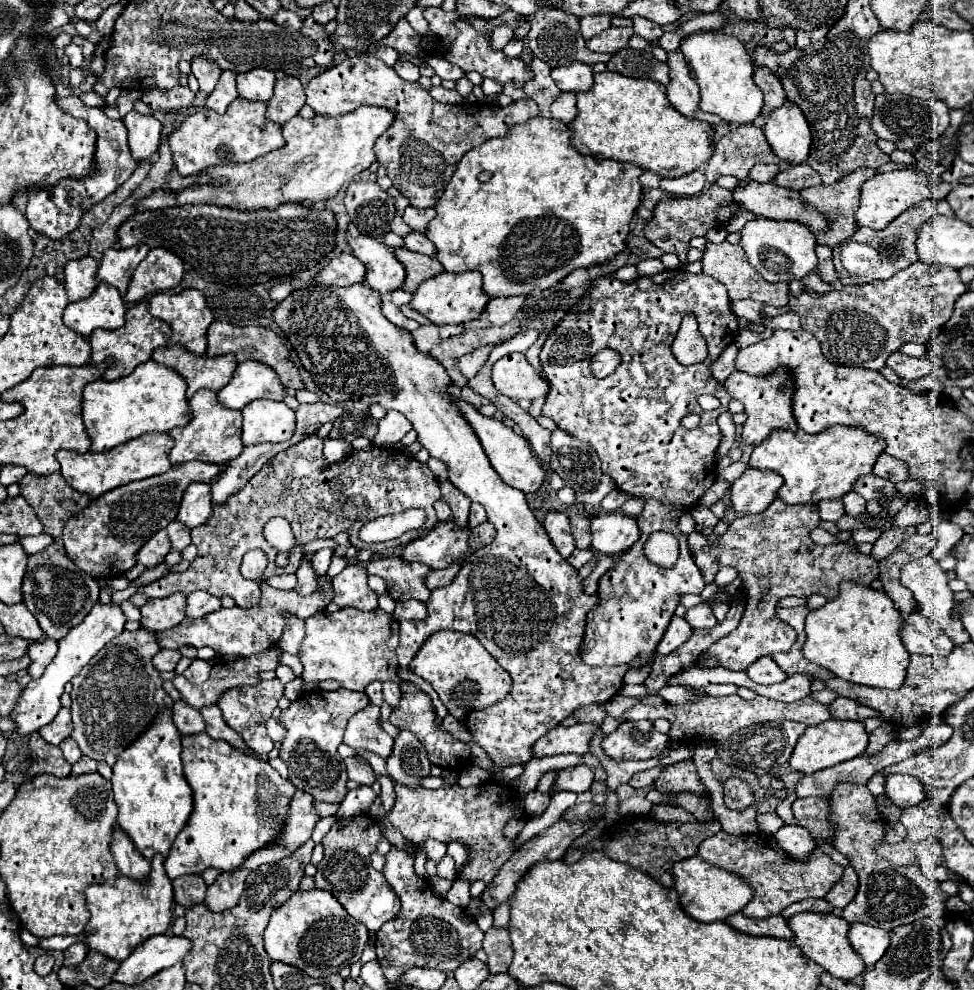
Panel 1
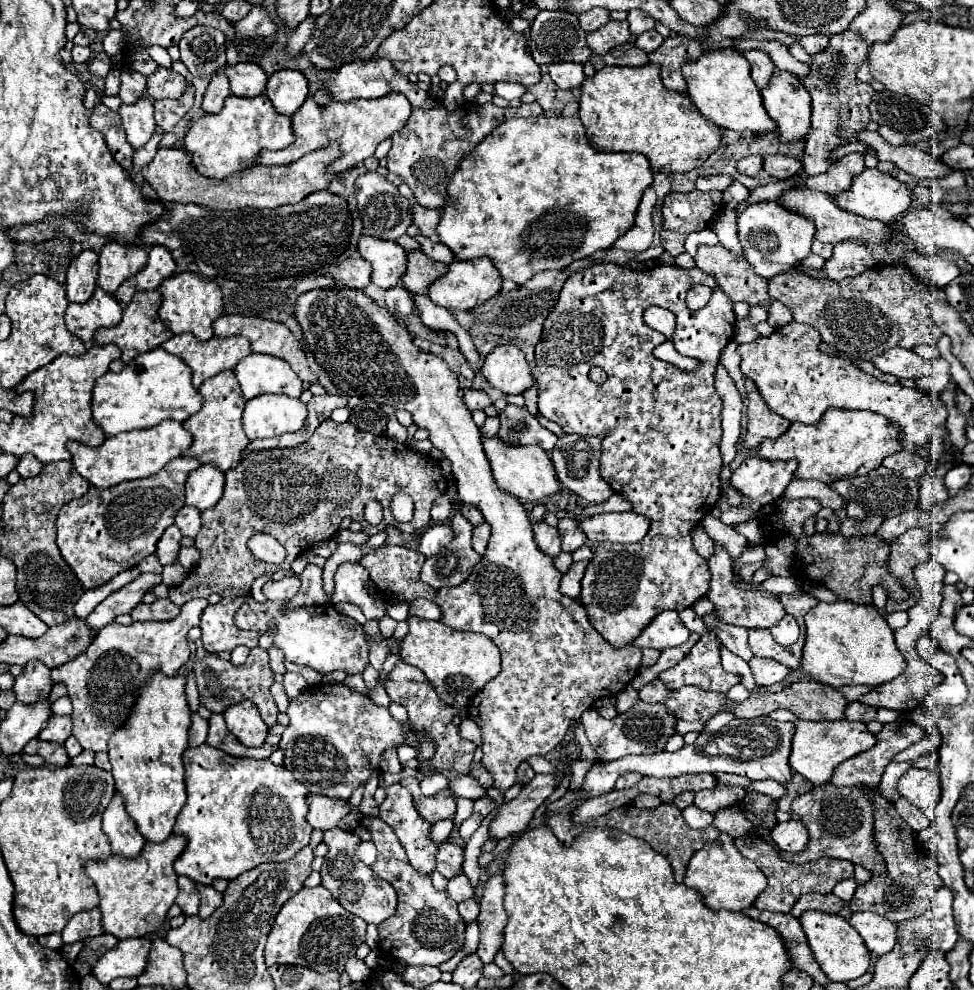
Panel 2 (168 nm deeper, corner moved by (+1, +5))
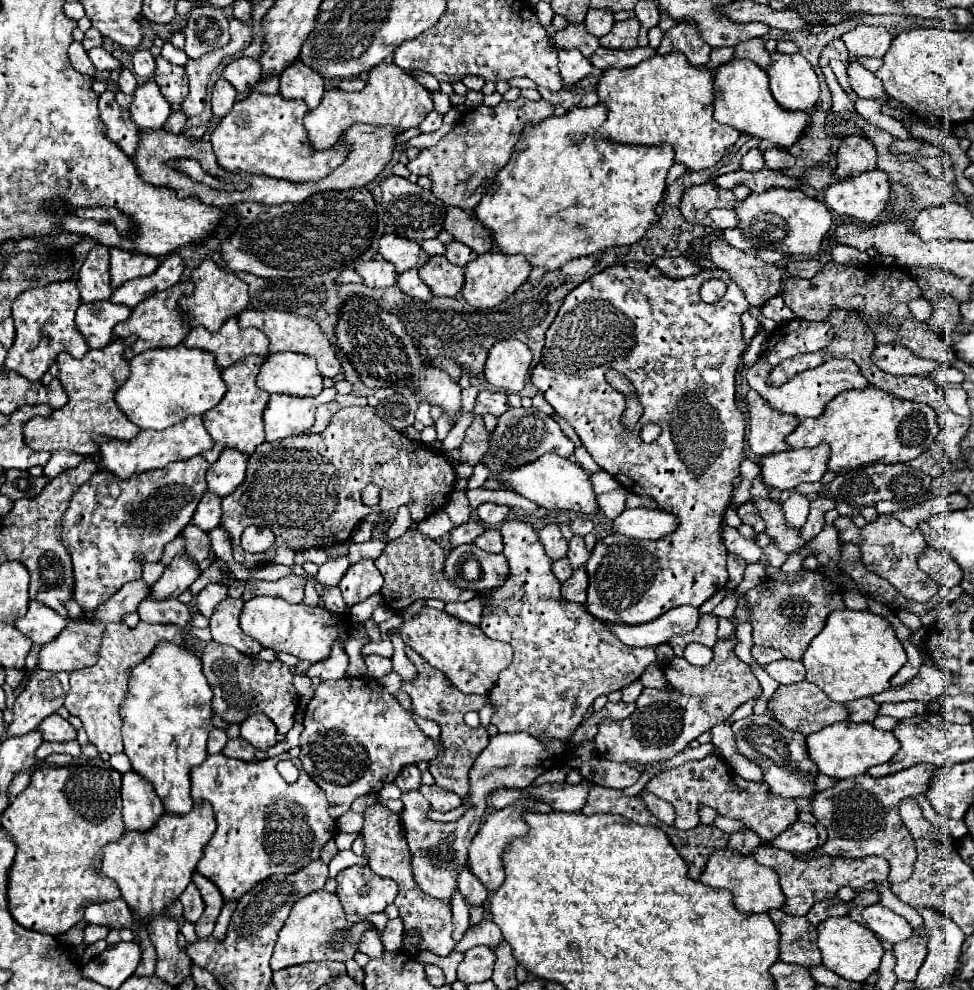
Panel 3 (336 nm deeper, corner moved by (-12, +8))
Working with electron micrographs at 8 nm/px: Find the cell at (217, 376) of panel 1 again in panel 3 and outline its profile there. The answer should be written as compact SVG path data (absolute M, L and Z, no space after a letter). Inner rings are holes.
M230 318L216 334L198 326L192 328L182 342L188 348L200 348L216 356L216 366L220 370L232 366L246 356L266 356L268 336L258 328L238 328L236 318Z

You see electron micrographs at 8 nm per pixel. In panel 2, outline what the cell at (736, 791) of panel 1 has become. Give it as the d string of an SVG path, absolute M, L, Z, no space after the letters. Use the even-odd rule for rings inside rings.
M725 807L717 811L713 827L717 827L719 833L727 833L731 839L743 837L753 829L753 825L735 807Z

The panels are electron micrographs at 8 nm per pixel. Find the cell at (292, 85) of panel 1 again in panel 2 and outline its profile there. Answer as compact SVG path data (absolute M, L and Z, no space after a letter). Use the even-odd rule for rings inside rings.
M281 69L275 71L265 87L267 97L271 99L273 107L281 115L293 115L303 105L303 101L309 95L307 79L297 69Z

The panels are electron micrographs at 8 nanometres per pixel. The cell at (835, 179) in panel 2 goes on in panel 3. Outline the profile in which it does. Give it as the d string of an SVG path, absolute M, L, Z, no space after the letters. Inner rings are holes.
M848 136L838 148L838 168L834 170L836 178L844 180L854 174L876 168L876 150L874 144L862 136Z

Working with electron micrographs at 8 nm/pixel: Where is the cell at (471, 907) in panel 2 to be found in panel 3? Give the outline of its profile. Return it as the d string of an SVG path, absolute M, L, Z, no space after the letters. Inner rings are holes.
M482 918L480 924L474 924L468 928L468 932L464 934L464 938L458 942L458 946L454 948L454 951L465 952L472 946L478 946L478 944L484 944L488 948L496 946L498 942L502 942L502 932L500 928L494 924L492 918Z

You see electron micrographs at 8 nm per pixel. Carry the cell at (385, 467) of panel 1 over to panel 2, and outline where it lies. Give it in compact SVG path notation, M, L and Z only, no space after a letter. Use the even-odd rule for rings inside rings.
M325 419L303 445L249 453L239 465L227 471L221 501L201 513L203 527L195 537L195 547L201 551L199 565L181 585L169 587L169 599L183 605L197 597L209 597L211 593L219 593L221 597L245 597L255 577L273 573L273 569L289 569L299 551L333 539L345 517L359 521L367 535L385 531L387 525L395 525L403 533L421 531L431 521L429 511L433 501L443 495L445 489L447 481L437 461L429 455L421 455L407 443L399 443L387 435L357 431L349 421L335 423L333 419ZM399 491L415 501L415 517L409 523L397 523L389 509L391 497ZM371 497L383 505L383 521L375 527L365 527L363 507ZM253 533L273 535L285 547L287 559L275 567L257 561L247 549L247 539Z

